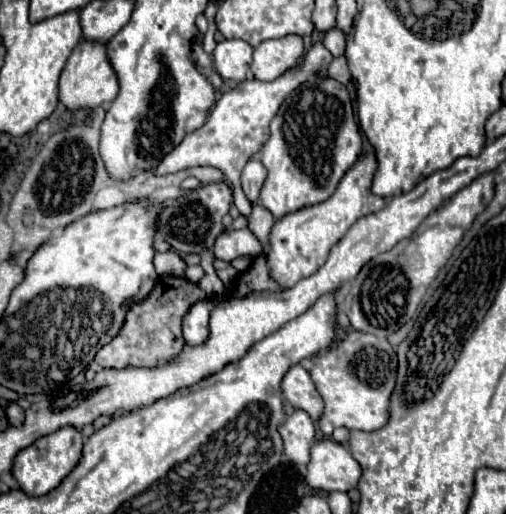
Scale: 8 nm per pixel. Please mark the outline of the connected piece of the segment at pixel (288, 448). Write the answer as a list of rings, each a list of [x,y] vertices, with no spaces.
[[[294,410],[282,426],[278,426],[278,432],[284,440],[284,452],[296,466],[306,466],[310,460],[310,446],[314,444],[314,422],[304,410]]]

